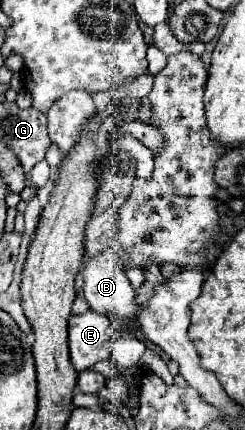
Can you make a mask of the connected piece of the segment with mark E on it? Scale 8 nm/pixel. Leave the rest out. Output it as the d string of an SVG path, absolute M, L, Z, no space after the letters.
M93 310L69 316L69 354L77 372L91 368L95 362L109 358L117 330L109 316Z

